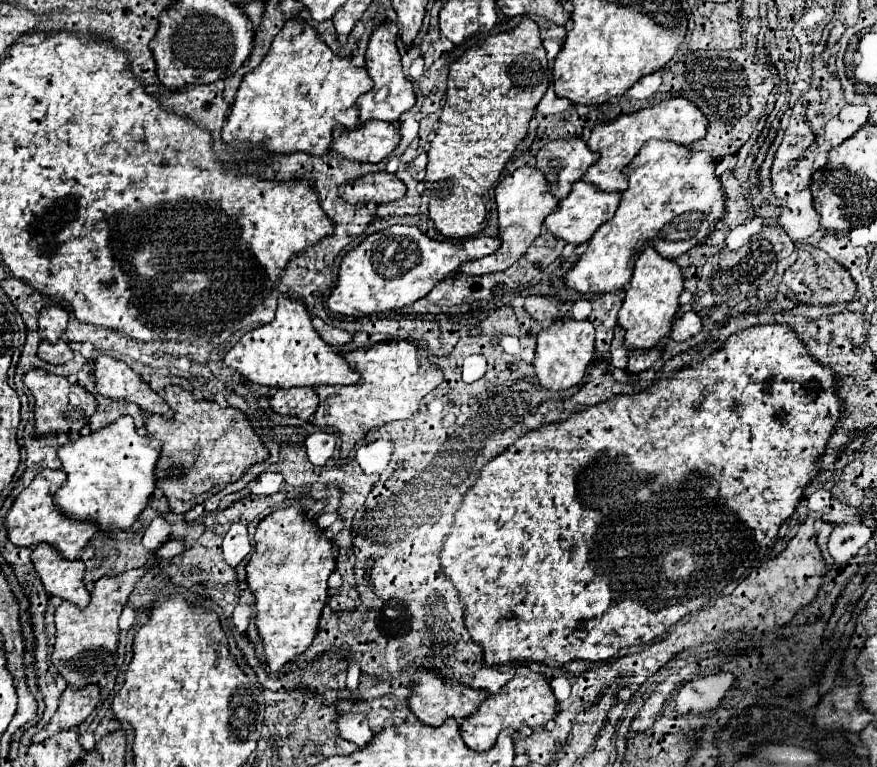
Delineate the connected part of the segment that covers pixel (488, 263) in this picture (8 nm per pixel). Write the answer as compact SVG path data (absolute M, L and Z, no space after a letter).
M523 166L517 168L513 174L507 174L495 188L495 202L499 212L499 240L501 246L495 254L485 256L481 260L469 260L461 264L461 272L469 276L483 276L489 272L499 272L515 264L527 248L533 244L533 240L541 234L541 226L547 214L551 214L557 208L557 198L551 196L545 176L535 166Z

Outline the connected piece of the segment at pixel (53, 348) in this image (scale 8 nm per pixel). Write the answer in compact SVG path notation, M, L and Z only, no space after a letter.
M43 340L43 342L39 344L37 356L39 356L41 360L53 364L53 366L59 366L59 364L63 366L63 364L67 364L67 362L73 360L73 350L71 350L69 344L63 342L63 340L59 340L57 344L49 344L49 342Z

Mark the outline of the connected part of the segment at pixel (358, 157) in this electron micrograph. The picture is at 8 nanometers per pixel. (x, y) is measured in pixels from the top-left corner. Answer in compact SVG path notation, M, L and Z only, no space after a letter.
M369 122L369 126L359 126L351 132L337 128L331 150L347 160L377 164L397 148L399 140L401 134L393 124Z

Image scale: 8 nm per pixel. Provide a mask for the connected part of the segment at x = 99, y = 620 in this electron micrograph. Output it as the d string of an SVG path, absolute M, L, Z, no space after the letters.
M141 566L127 570L117 576L105 576L95 582L91 592L91 602L87 608L77 608L71 602L63 602L55 610L55 646L51 662L57 672L67 680L69 688L79 690L87 684L97 684L113 666L117 656L117 636L119 636L119 614L127 604L127 598L135 584L145 576L151 566Z

